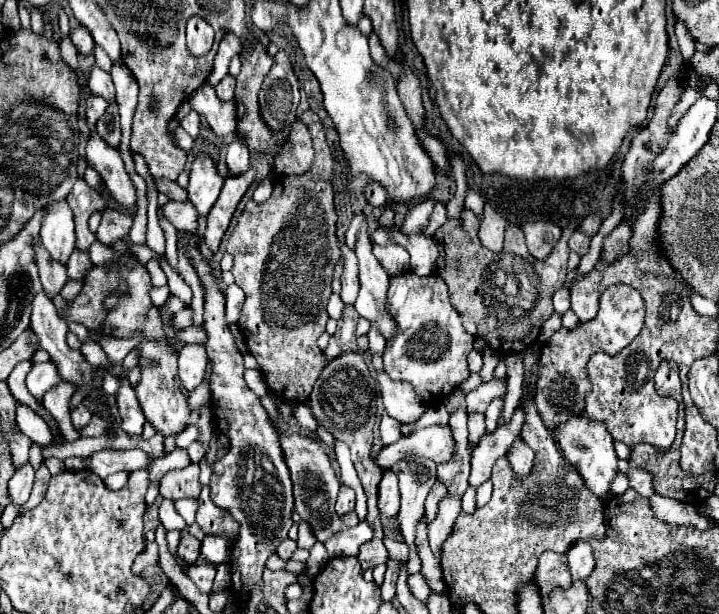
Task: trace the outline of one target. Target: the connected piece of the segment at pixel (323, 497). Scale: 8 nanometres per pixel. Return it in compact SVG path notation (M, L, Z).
M282 431L280 433L280 445L284 449L286 465L290 469L292 483L294 483L294 499L296 499L294 509L300 513L300 517L304 521L308 521L312 525L316 539L324 543L326 539L334 537L336 533L354 527L358 523L356 511L350 511L346 515L338 515L336 509L334 509L340 481L338 481L338 477L336 477L336 473L332 469L332 463L328 459L328 455L318 445L318 441L312 441L308 437L302 437L302 435L296 435L296 433Z

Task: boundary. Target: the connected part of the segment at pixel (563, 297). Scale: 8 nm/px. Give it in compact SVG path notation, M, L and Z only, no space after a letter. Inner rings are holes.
M562 287L556 295L554 295L554 311L558 311L560 315L564 311L570 309L570 291L566 287Z

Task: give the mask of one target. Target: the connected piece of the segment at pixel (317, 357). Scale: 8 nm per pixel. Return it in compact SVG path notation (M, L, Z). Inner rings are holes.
M308 109L300 119L308 125L314 139L316 159L312 169L306 171L304 175L276 177L274 191L268 201L264 203L248 201L226 245L226 251L234 257L234 267L232 267L234 279L240 285L240 289L246 293L246 301L238 325L246 337L248 351L256 357L260 365L260 371L268 385L268 393L278 403L288 401L292 405L308 401L312 385L318 379L322 367L326 365L326 357L318 349L316 339L324 333L328 321L326 303L332 295L330 291L332 271L340 259L340 247L336 239L334 191L332 191L334 157L326 143L326 133L320 117L312 109Z

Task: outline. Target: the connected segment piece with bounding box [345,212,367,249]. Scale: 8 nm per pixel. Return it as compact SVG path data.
M363 212L355 215L350 223L347 232L345 233L346 244L351 249L354 249L355 247L357 233L365 220L367 220L367 216Z

